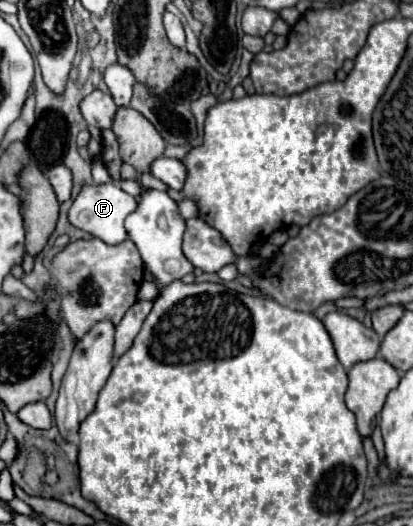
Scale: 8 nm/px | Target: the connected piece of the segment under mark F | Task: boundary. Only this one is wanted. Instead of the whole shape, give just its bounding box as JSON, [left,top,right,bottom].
[69,183,137,245]

